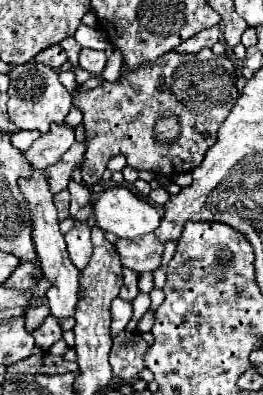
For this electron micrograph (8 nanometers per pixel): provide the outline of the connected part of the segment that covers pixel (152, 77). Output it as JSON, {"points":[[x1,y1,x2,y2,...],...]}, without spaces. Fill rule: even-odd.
{"points":[[202,50,198,54,178,54,178,52,166,52,166,56,160,56,154,66,138,68,138,72,126,72,122,70,122,80,116,84,102,82,94,90,88,92,74,92,74,106,82,108,83,125,86,126,86,138,88,138,88,150,86,150,86,162,82,166,82,178,84,184,96,184,106,170,106,164,110,156,124,154,128,166,136,170,150,170,160,172,166,178,172,178,174,174,192,172,200,162,204,160,206,150,216,142,216,132,220,122,210,118,210,104,212,106,224,106,226,102,236,102,236,72,234,64,226,56,216,56,212,50],[178,114,182,120,182,134,176,144,160,146,152,138,152,130,158,118]]}

